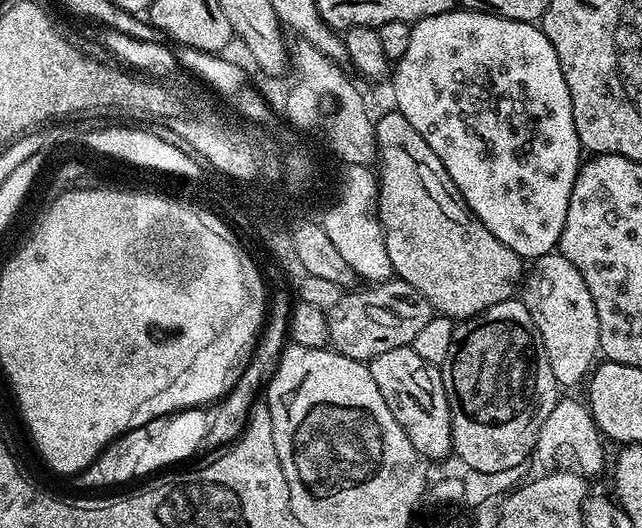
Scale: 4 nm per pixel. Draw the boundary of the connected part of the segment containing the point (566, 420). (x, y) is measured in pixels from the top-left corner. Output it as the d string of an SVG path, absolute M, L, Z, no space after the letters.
M561 397L557 399L554 410L542 424L534 456L545 469L574 472L585 478L593 478L604 466L602 443L604 438L587 405L583 401Z

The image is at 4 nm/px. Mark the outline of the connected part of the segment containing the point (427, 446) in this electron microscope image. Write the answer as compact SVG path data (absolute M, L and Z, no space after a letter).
M410 346L378 354L378 358L370 361L368 369L382 398L386 398L386 406L390 406L390 414L394 414L398 426L406 430L406 438L410 438L414 450L428 462L449 455L452 452L452 419L443 371L426 362L426 358L418 358Z

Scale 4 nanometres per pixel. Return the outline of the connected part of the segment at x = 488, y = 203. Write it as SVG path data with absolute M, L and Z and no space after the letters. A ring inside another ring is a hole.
M453 10L446 14L438 14L435 18L422 18L410 30L410 43L406 54L395 61L394 71L390 76L392 96L396 99L395 111L403 114L406 122L426 138L426 146L442 158L442 166L446 166L446 174L454 182L460 196L464 199L468 209L476 215L502 242L502 246L510 246L514 254L518 254L525 261L533 262L551 253L560 243L560 235L566 226L566 210L570 206L570 194L574 190L576 176L580 172L582 163L582 149L578 130L574 130L574 110L570 102L570 86L566 86L566 78L562 74L562 66L558 62L558 54L554 54L554 46L550 46L550 38L546 38L543 27L535 23L527 24L517 20L507 20L501 16L494 16L491 12L470 12L467 10Z

